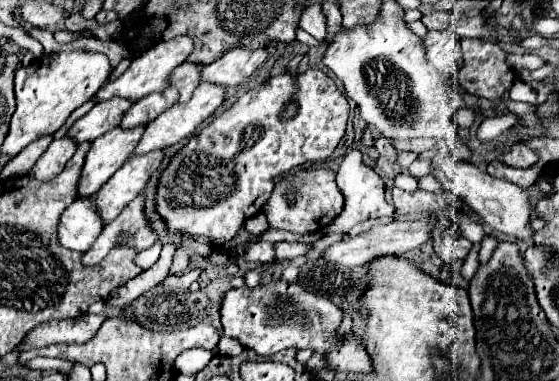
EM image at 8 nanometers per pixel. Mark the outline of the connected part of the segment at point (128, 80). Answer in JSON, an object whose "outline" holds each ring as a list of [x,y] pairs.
{"outline":[[[176,36],[172,40],[160,40],[150,50],[146,50],[140,56],[132,58],[130,66],[126,68],[126,72],[120,78],[104,84],[104,88],[100,88],[100,92],[96,92],[96,96],[94,96],[96,104],[98,102],[104,102],[104,100],[110,100],[112,96],[118,96],[118,98],[126,98],[126,100],[136,102],[136,100],[148,96],[152,92],[166,90],[168,88],[168,76],[170,76],[172,68],[176,68],[182,62],[186,62],[188,52],[192,52],[192,40],[188,36]]]}

